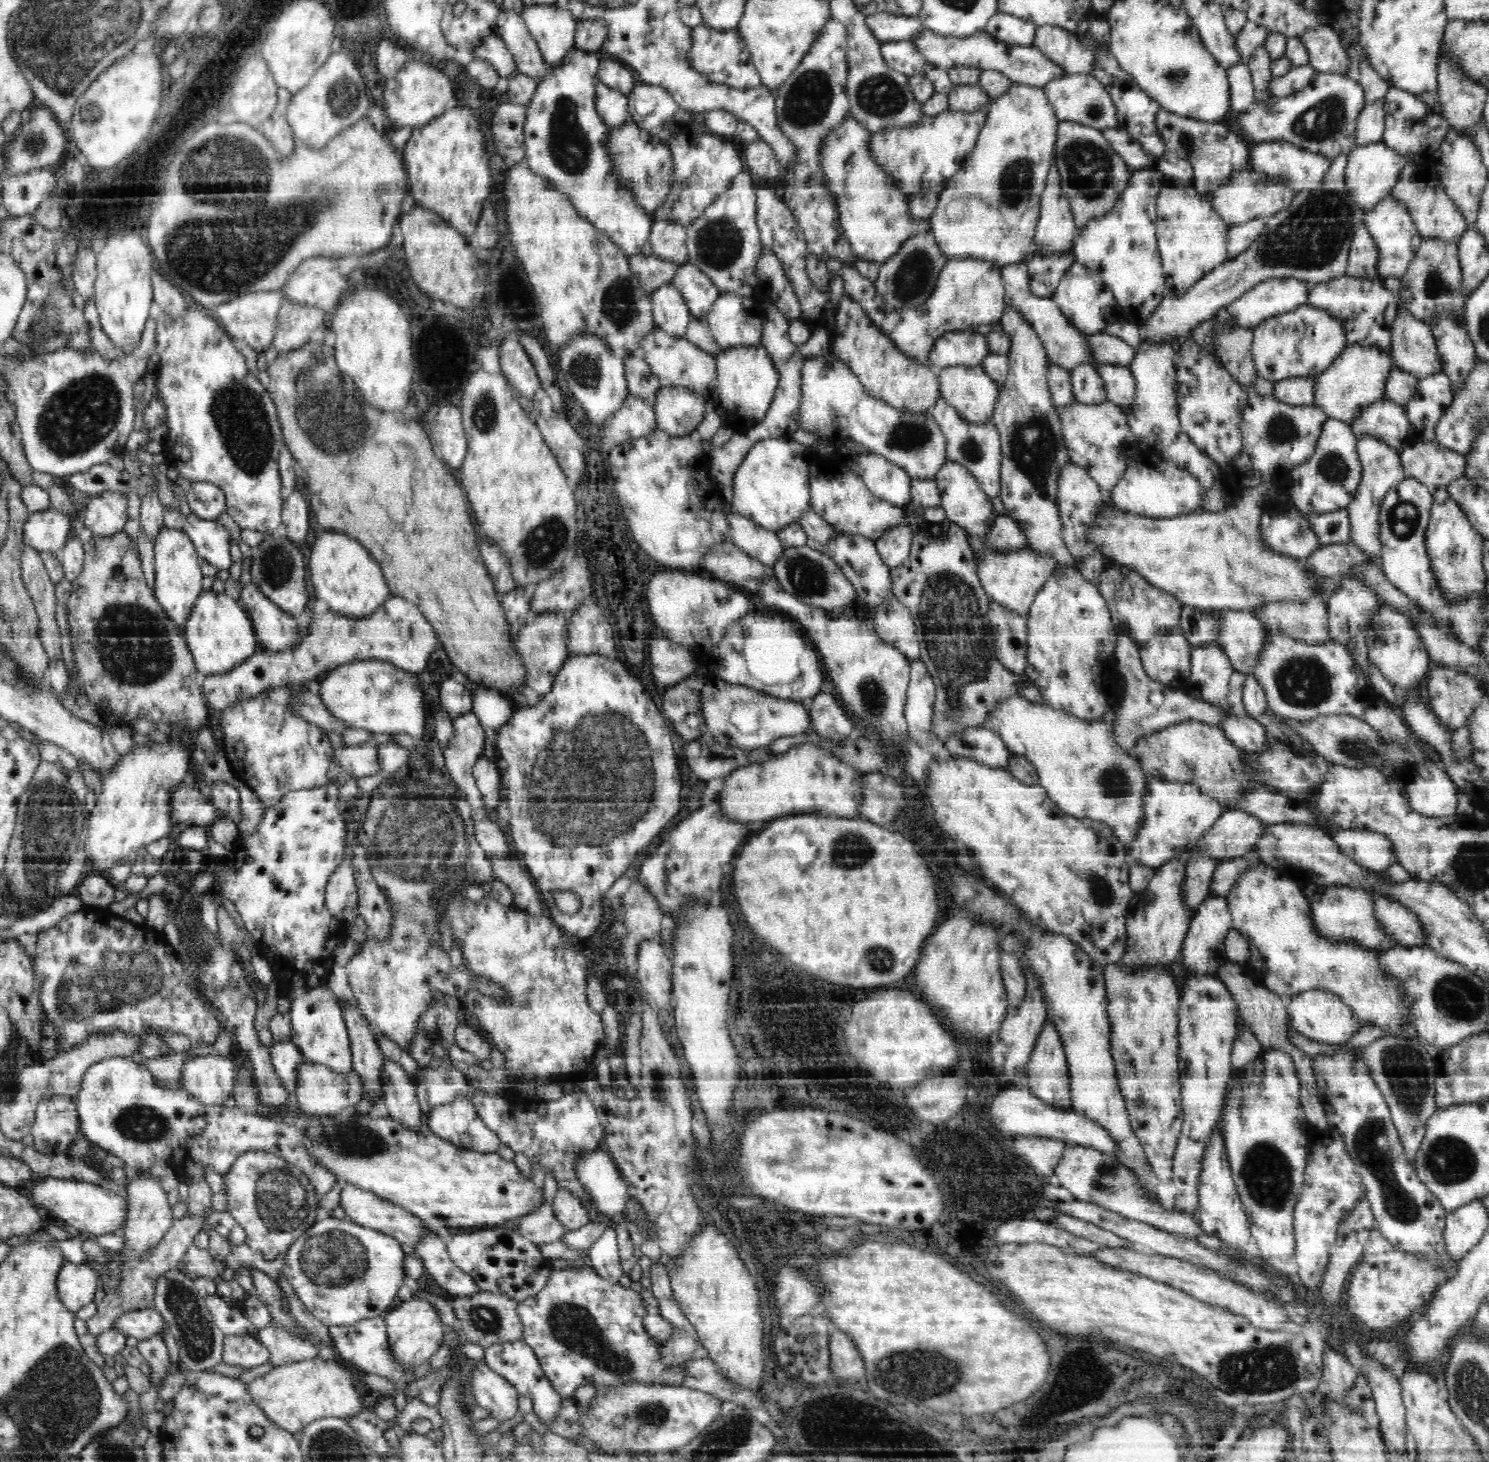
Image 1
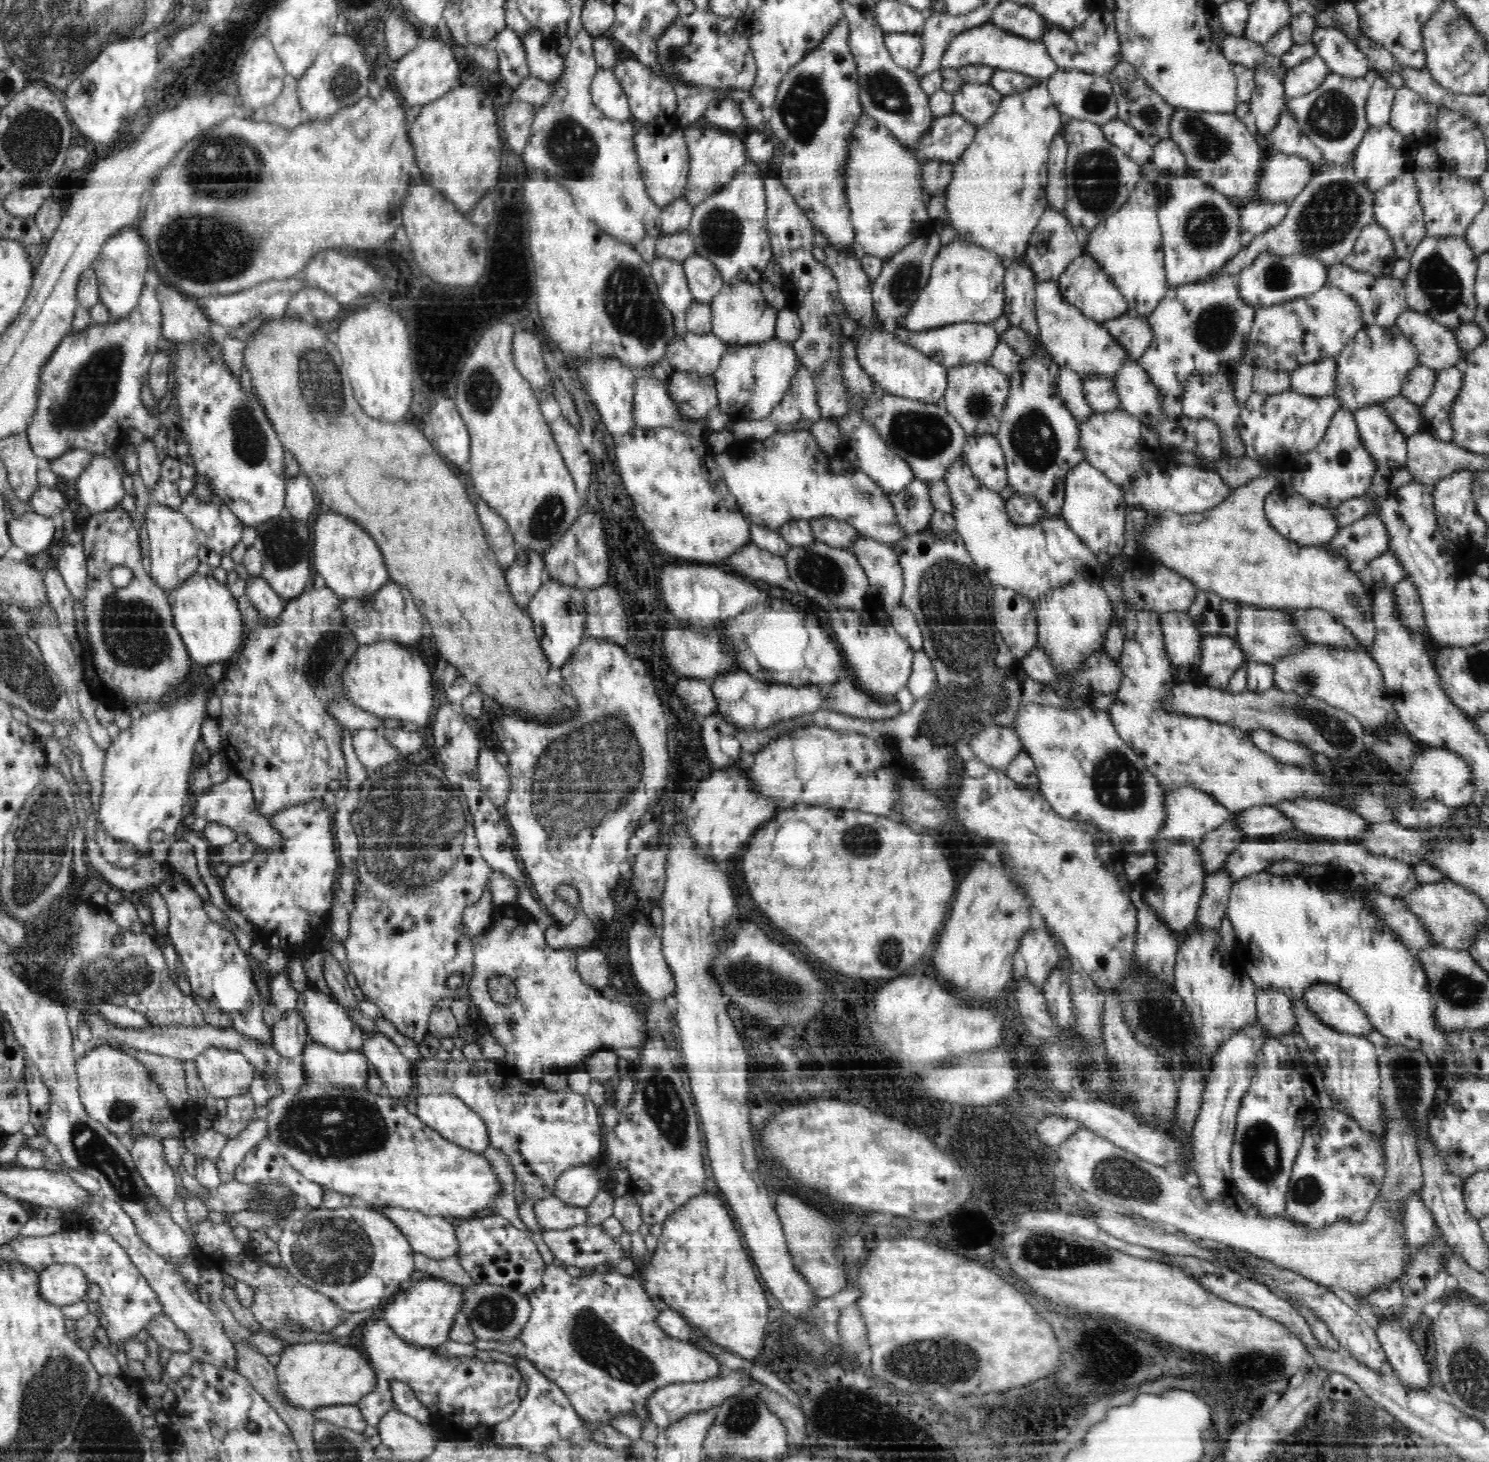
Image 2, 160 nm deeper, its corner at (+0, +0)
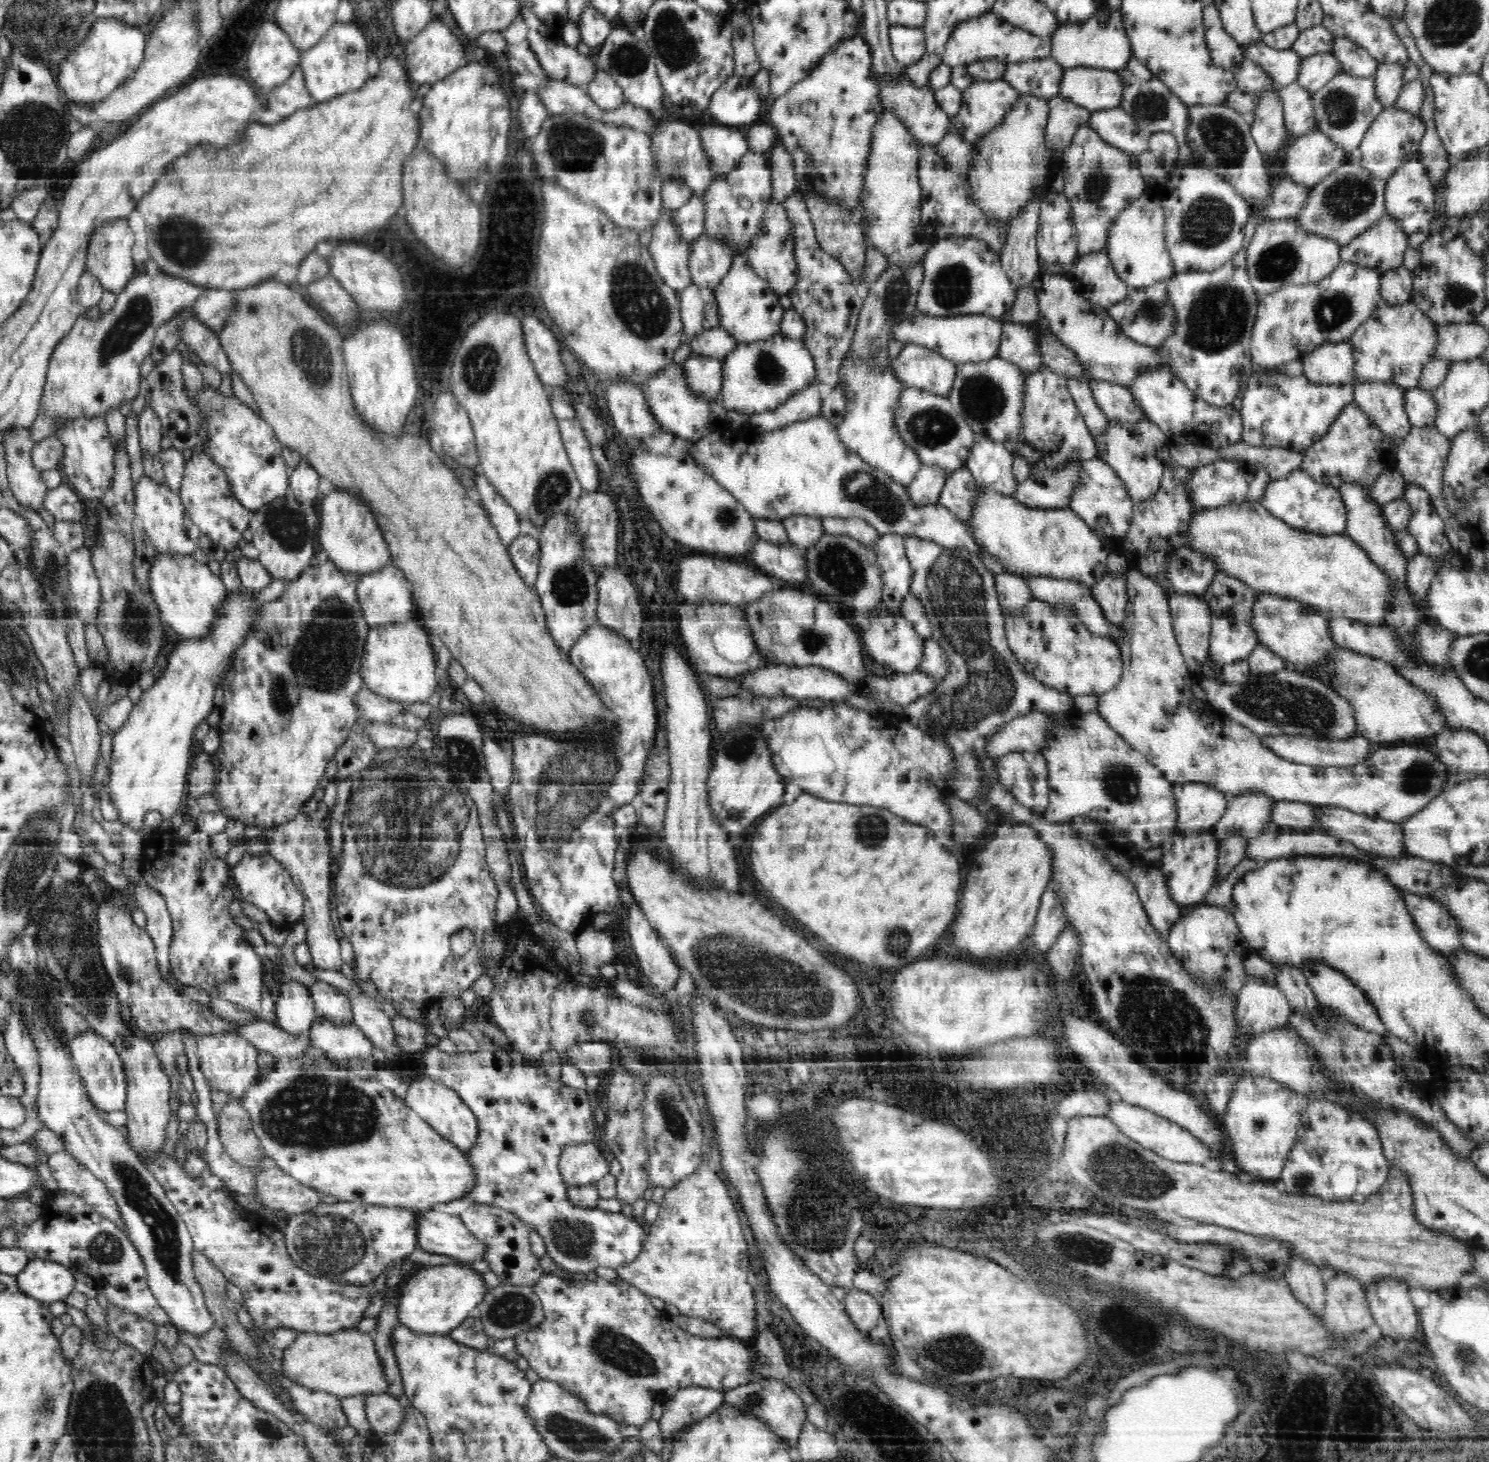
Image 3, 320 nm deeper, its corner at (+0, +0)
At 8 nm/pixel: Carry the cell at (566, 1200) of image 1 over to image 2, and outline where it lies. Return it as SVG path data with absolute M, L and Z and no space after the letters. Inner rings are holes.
M597 1166L572 1167L556 1179L554 1195L558 1200L576 1207L586 1207L600 1190Z

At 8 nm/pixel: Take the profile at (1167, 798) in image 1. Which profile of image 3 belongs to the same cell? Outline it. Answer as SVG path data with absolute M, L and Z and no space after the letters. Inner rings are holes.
M1204 783L1173 785L1177 834L1192 836L1214 827L1225 814L1228 796Z

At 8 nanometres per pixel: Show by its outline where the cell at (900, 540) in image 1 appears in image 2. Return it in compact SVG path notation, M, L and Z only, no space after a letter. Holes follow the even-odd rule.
M914 478L900 494L890 495L897 528L904 537L924 531L935 511L927 492L929 484Z

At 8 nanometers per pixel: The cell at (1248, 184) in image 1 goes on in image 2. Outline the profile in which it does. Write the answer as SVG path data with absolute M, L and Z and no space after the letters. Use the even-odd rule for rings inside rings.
M1276 154L1263 158L1266 170L1258 180L1258 196L1270 204L1290 204L1303 192L1305 186L1316 175L1309 164L1297 156Z

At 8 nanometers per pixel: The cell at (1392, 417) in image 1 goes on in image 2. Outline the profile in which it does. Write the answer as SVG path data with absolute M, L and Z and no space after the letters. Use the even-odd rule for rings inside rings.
M1402 395L1390 397L1383 401L1386 413L1392 417L1396 427L1407 437L1424 429L1422 409L1420 405L1411 403Z

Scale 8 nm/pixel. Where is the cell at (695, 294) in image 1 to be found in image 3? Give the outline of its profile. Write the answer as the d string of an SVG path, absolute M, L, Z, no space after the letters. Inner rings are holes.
M700 236L689 244L690 278L695 286L714 290L732 267L734 256L727 246Z

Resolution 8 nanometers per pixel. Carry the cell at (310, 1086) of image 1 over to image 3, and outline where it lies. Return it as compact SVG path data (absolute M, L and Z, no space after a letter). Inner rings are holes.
M327 1019L318 1020L309 1032L312 1050L320 1049L326 1055L326 1060L342 1068L348 1069L350 1059L371 1059L375 1047L365 1036L365 1033L355 1023L350 1027L336 1028Z

